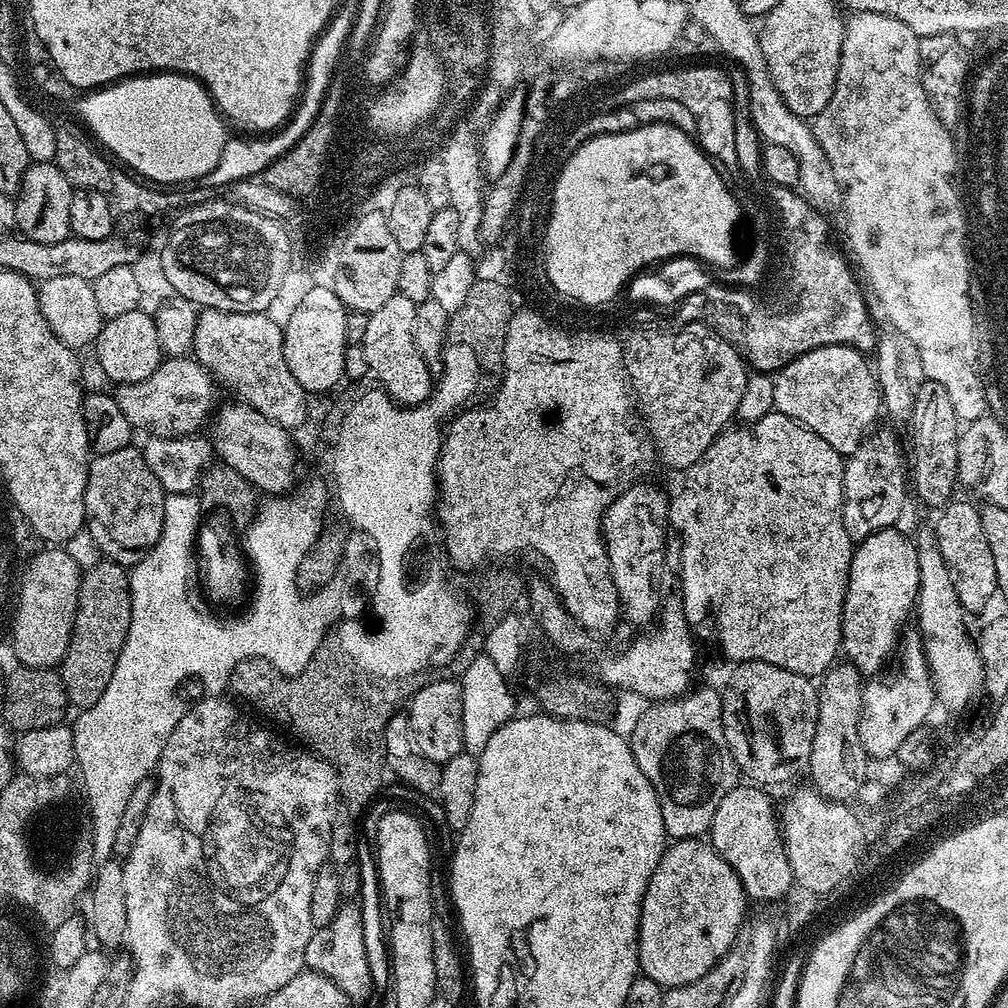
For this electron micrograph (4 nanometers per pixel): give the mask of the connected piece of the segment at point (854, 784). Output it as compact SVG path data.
M837 662L818 684L817 725L806 772L812 775L811 787L827 800L851 801L870 772L870 757L860 740L860 707L864 705L865 683L865 677L851 662Z

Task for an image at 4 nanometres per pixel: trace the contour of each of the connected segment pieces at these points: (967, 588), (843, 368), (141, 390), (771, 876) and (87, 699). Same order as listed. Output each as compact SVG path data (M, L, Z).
M956 498L943 505L940 514L934 531L938 550L946 560L946 570L950 570L950 582L954 582L954 594L958 594L958 602L965 613L980 612L991 602L992 596L997 595L994 554L990 554L986 534L982 534L980 508Z
M826 346L802 354L774 376L774 409L826 438L842 457L852 452L873 431L882 401L873 365L858 348Z
M174 356L161 359L158 370L154 370L150 378L142 378L142 382L115 385L114 395L118 406L122 406L122 414L126 414L126 419L137 433L191 436L199 433L210 414L215 413L219 391L221 389L212 375L195 358Z
M737 786L718 802L710 829L712 848L730 862L738 874L749 901L761 896L765 902L780 900L794 888L790 858L784 849L782 824L778 819L777 805L772 805L769 794L760 786Z
M101 558L98 566L94 566L80 578L80 587L83 589L79 620L76 621L74 637L67 663L64 664L64 680L67 681L68 703L73 709L83 710L94 706L98 702L98 694L102 694L102 686L106 686L108 674L114 674L114 650L118 644L123 644L122 632L126 630L126 620L130 620L132 603L128 589L129 569L123 564L107 558Z

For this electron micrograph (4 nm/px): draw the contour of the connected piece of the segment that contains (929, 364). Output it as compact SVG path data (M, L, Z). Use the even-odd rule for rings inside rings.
M852 12L844 21L842 54L838 62L838 78L834 86L834 94L830 94L830 102L826 102L826 106L814 117L811 125L818 146L824 151L830 164L830 170L833 171L834 178L840 183L842 212L844 208L844 220L848 223L848 244L852 247L852 252L856 255L856 260L860 263L860 268L864 271L864 276L868 279L868 284L872 287L877 302L884 307L889 322L897 328L895 331L905 341L908 339L913 344L914 354L924 356L925 363L918 366L919 371L929 380L942 382L946 386L946 394L950 397L950 402L954 405L956 417L959 420L969 421L979 418L981 408L980 384L976 384L976 376L972 376L972 372L976 372L974 358L978 346L973 339L973 323L971 315L968 313L968 300L964 300L964 252L960 252L962 206L958 206L952 188L949 187L949 169L952 168L951 158L958 148L955 143L952 143L953 133L939 120L926 90L923 89L920 44L922 44L921 37L916 36L914 30L910 30L910 26L906 26L906 22L898 22L898 18L890 18L886 14L874 14L873 12ZM952 312L958 318L956 322L958 324L962 322L962 340L958 340L958 342L956 342L956 326L954 326L954 332L950 336L950 314Z

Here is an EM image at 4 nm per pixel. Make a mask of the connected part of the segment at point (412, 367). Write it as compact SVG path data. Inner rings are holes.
M399 294L391 296L380 309L367 313L366 334L362 351L370 371L376 375L381 389L387 392L397 404L416 408L425 404L432 394L434 374L422 362L418 346L414 346L414 310L416 304Z

